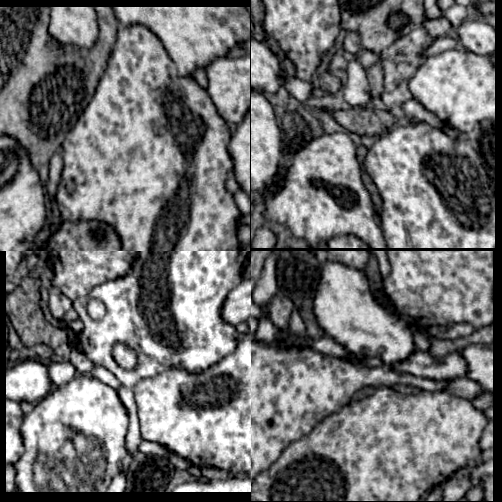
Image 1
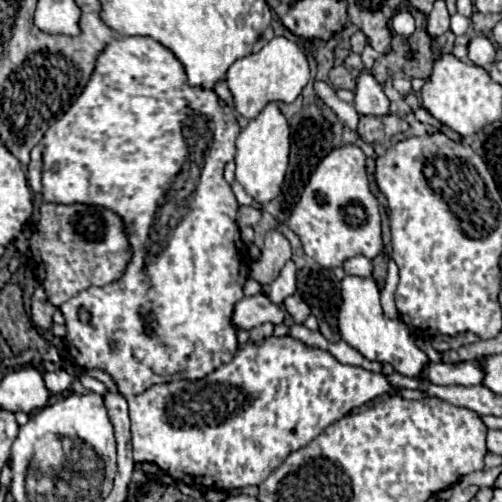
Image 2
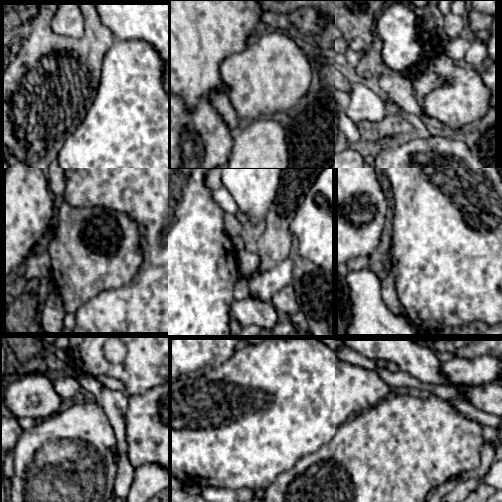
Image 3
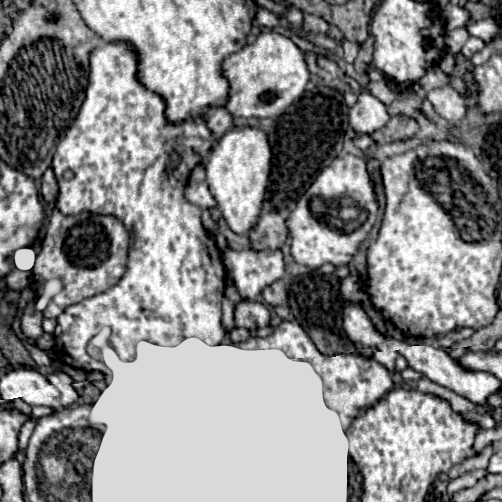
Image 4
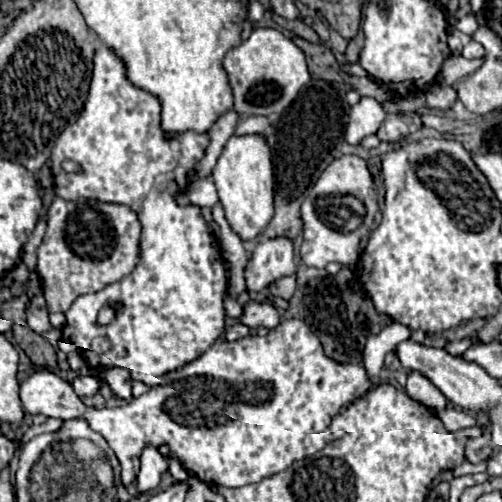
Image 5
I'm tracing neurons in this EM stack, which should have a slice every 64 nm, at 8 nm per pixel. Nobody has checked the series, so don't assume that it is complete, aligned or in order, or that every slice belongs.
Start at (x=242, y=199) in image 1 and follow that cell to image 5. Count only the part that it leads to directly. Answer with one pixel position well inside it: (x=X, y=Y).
(x=203, y=193)

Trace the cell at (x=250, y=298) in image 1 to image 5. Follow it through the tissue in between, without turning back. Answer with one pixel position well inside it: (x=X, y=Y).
(x=256, y=314)

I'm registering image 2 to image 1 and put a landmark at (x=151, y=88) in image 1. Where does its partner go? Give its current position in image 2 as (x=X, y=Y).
(x=157, y=88)

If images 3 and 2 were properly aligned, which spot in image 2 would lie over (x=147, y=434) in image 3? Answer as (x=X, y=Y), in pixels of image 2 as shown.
(x=147, y=435)

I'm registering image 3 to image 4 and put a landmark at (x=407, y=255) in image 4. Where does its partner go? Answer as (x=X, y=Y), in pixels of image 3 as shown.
(x=421, y=249)

